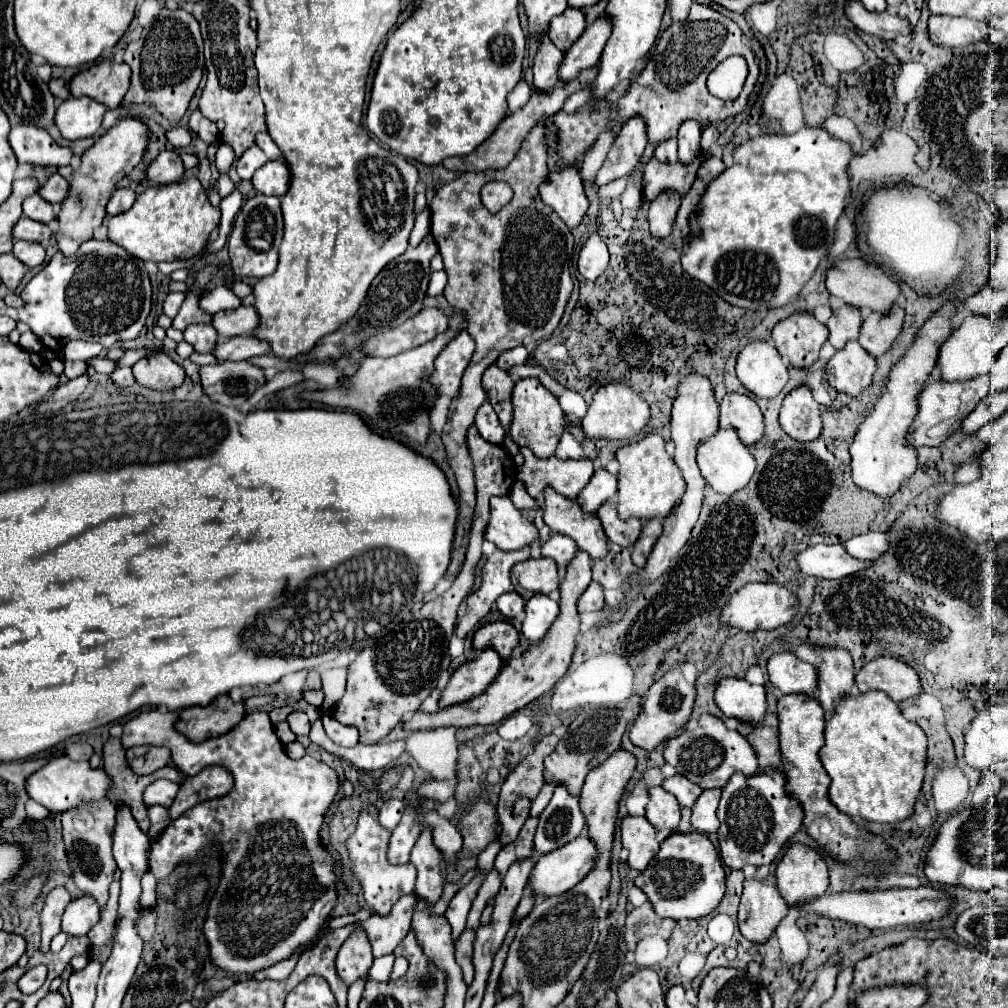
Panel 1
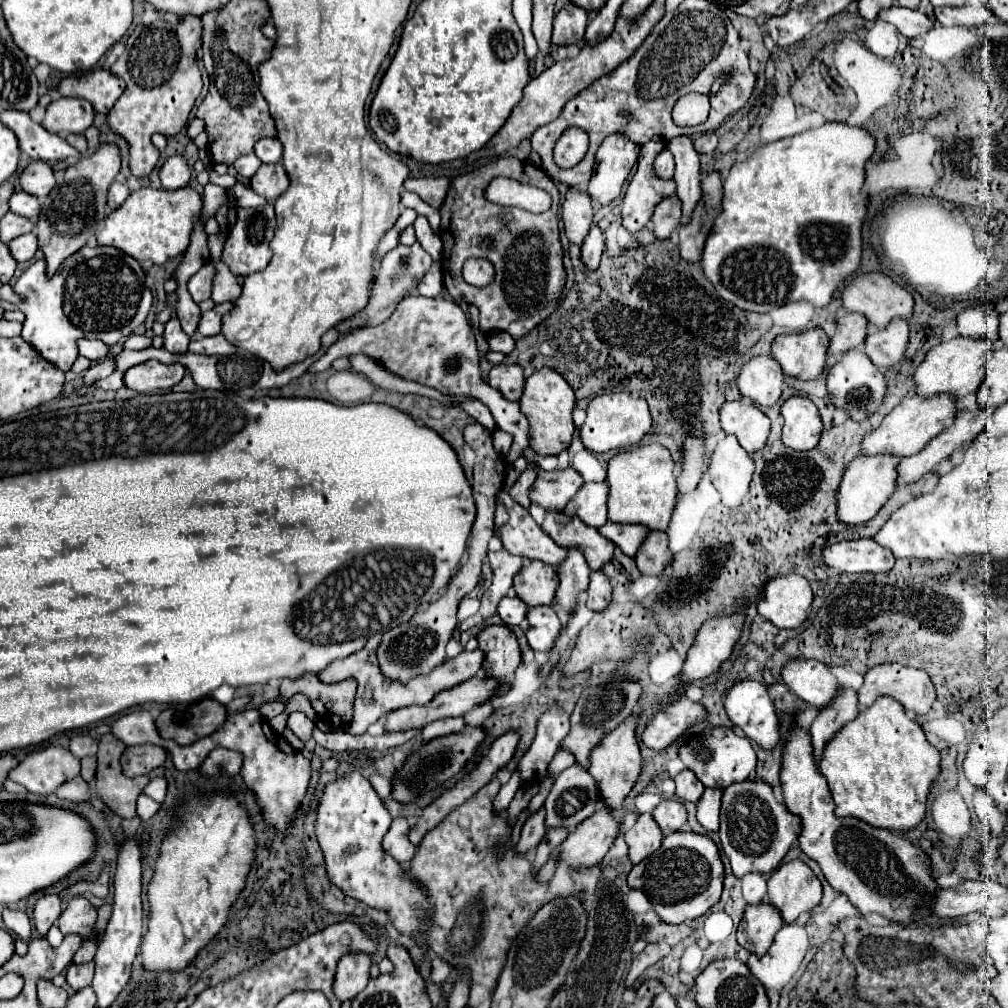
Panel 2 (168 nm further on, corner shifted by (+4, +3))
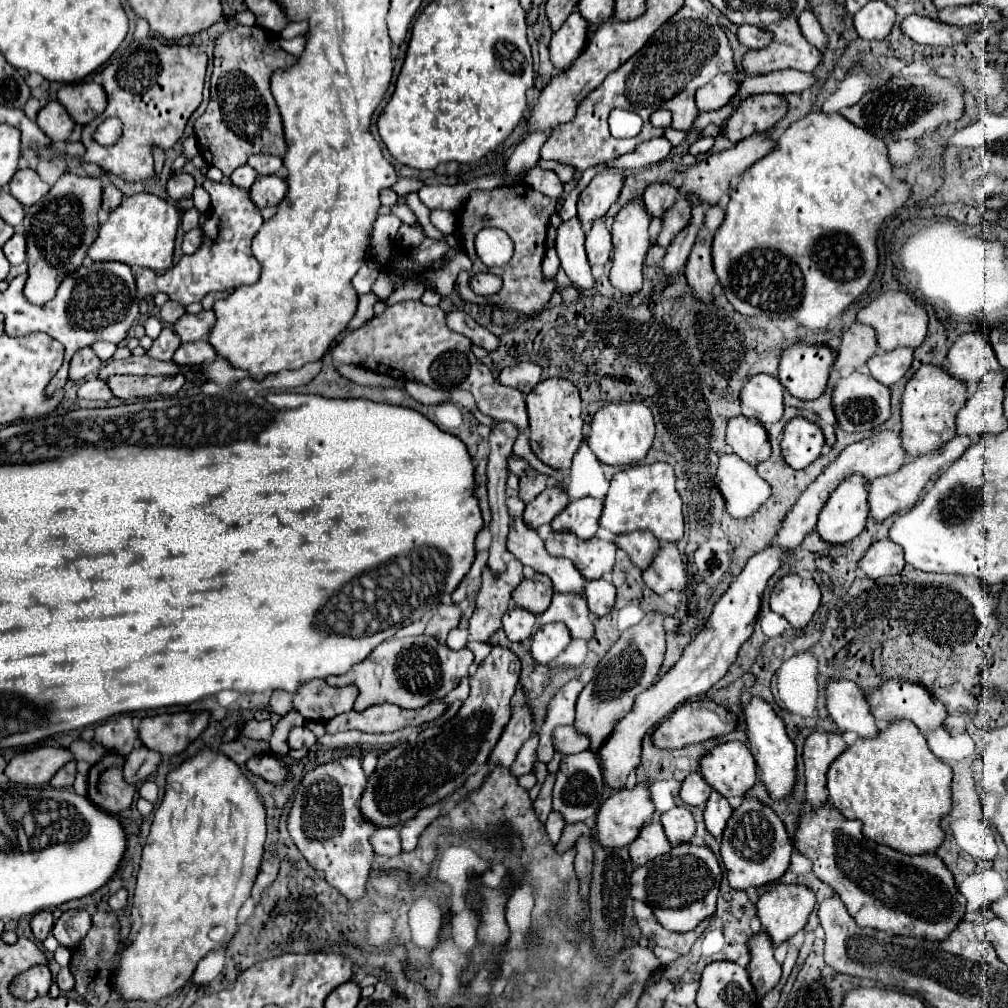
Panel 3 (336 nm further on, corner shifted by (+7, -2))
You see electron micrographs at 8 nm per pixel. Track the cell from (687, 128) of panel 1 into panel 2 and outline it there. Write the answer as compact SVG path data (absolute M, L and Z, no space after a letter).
M687 135L675 137L667 143L667 149L675 157L675 183L677 195L683 201L681 225L689 221L691 211L701 199L701 171L699 171L699 153L693 149L693 141Z

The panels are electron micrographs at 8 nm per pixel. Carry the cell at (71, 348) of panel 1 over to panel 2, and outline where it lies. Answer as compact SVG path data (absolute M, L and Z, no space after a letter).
M87 339L77 341L77 347L79 347L79 355L85 355L91 361L105 358L107 351L109 351L109 346L101 343L101 341L87 341Z

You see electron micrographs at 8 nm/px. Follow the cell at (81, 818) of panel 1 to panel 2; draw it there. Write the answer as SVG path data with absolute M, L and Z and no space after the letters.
M75 777L73 781L69 781L57 789L57 797L71 801L75 805L83 805L83 803L91 801L91 791L89 791L89 785L85 779Z

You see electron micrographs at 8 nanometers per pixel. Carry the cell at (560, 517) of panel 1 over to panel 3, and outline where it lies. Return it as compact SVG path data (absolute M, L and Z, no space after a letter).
M550 532L546 538L546 550L556 558L572 560L586 580L598 580L604 572L610 572L616 554L616 546L608 540L580 540L574 534L562 532Z

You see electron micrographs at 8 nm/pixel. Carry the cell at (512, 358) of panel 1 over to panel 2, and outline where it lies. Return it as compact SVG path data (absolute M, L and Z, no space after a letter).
M491 333L487 337L487 343L489 343L491 351L499 351L499 353L505 353L505 355L509 355L515 349L515 341L507 333Z

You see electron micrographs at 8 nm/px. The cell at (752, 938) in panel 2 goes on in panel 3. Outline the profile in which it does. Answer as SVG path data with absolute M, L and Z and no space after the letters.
M760 932L750 938L750 954L752 954L752 960L748 964L750 982L756 990L758 1000L762 1000L766 992L778 984L782 970L780 964L774 960L774 948L768 934Z

